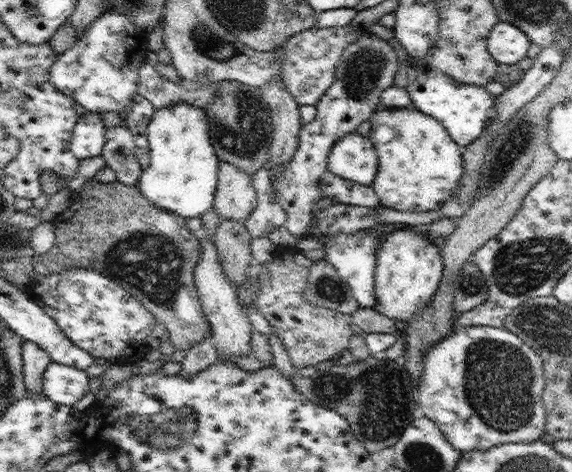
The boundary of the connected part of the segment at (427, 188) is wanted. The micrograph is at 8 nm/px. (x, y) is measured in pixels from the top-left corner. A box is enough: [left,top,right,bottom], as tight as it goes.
[370,107,464,213]

